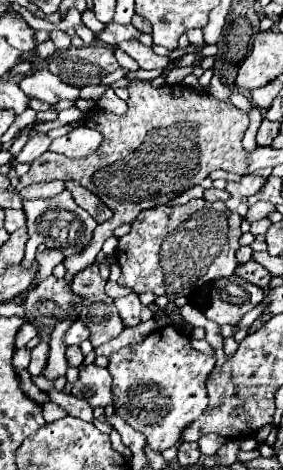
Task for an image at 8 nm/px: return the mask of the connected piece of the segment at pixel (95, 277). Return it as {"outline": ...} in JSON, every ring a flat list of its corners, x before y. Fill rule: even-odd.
{"outline":[[98,265,80,271,72,281,72,291,82,299,80,319,90,329,90,343,100,347,122,333,122,319,114,307,114,299,104,293,106,281,98,273]]}

